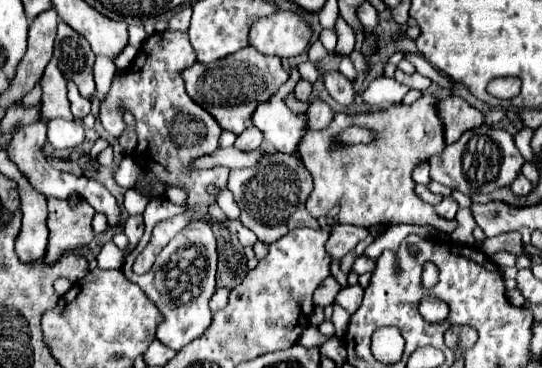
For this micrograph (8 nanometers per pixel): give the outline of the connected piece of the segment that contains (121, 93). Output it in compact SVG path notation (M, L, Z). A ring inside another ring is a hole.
M164 31L154 33L148 37L138 55L134 57L132 65L126 69L124 75L116 75L112 89L106 97L106 101L100 105L100 121L104 129L112 135L118 135L122 131L122 115L124 111L130 111L136 117L136 131L138 131L138 149L136 149L136 161L144 171L154 173L156 181L164 187L178 187L186 193L186 205L184 213L178 217L166 219L160 223L160 227L154 229L150 243L146 249L138 255L134 263L134 273L148 273L154 265L158 253L166 247L166 243L180 233L190 221L206 217L210 213L210 205L216 203L216 195L206 193L210 185L218 189L226 189L228 181L228 169L226 167L214 167L208 171L190 173L188 165L192 159L202 157L206 153L214 153L220 149L218 137L222 133L222 127L214 117L202 109L198 103L194 103L188 93L184 91L184 81L180 73L190 67L196 61L196 53L188 41L188 33L178 31Z

